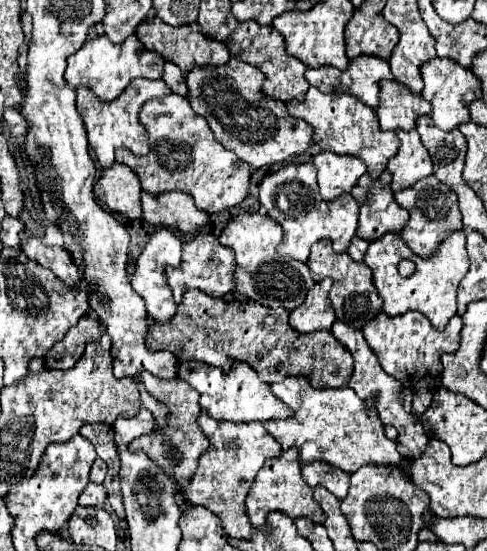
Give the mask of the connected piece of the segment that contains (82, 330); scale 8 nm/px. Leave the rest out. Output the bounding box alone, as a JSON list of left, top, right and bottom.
[45,314,101,368]

